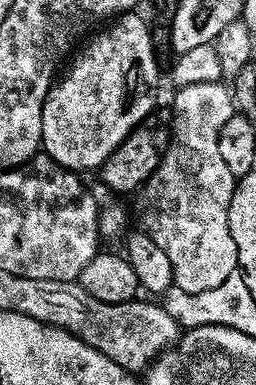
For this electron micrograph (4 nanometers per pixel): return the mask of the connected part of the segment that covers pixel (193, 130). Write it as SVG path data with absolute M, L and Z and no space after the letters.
M196 82L196 86L184 86L175 91L174 96L174 141L169 141L162 153L162 161L156 166L156 170L147 179L146 183L142 185L140 191L137 193L138 199L138 212L142 215L141 227L144 231L155 240L156 244L160 246L167 254L171 262L173 287L180 290L187 291L190 294L198 294L200 291L215 289L220 286L220 282L228 277L233 272L239 271L238 267L238 250L236 243L232 240L232 233L229 230L229 203L232 202L233 192L235 190L236 178L232 174L232 170L228 170L228 165L224 163L222 155L222 143L224 135L222 135L222 127L230 120L230 115L235 115L236 105L234 97L229 87L225 88L225 83L219 82L213 84L212 82Z

